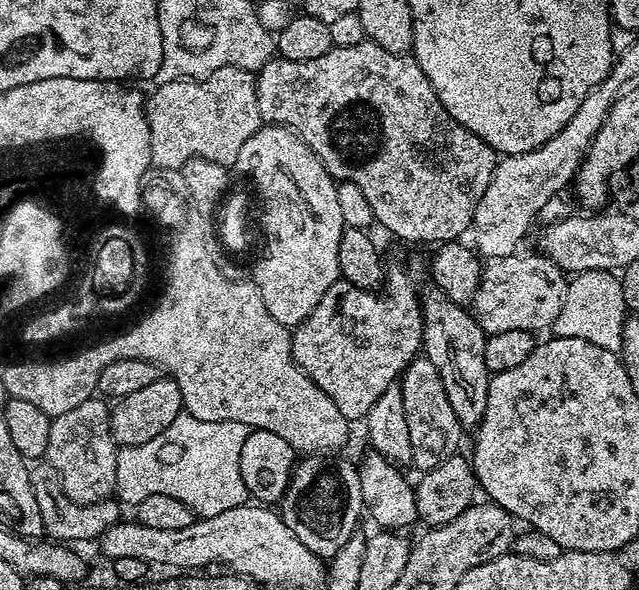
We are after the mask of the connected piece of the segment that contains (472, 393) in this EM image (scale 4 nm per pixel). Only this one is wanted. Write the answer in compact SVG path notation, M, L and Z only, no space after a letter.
M432 283L419 284L418 302L422 304L421 352L440 371L444 379L444 391L448 391L448 403L456 411L456 419L463 430L474 431L484 419L484 407L488 407L488 387L492 374L484 363L484 343L487 333L463 306L452 303L440 287Z

